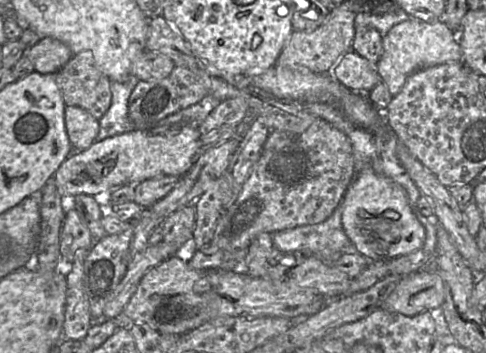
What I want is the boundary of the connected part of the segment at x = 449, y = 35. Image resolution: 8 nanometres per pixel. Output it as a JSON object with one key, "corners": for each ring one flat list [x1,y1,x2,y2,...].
{"corners":[[409,17,382,37,382,44,383,53,376,69,393,97,402,90,406,80,414,72,448,62,462,61,458,32,450,29,443,20,424,22]]}

